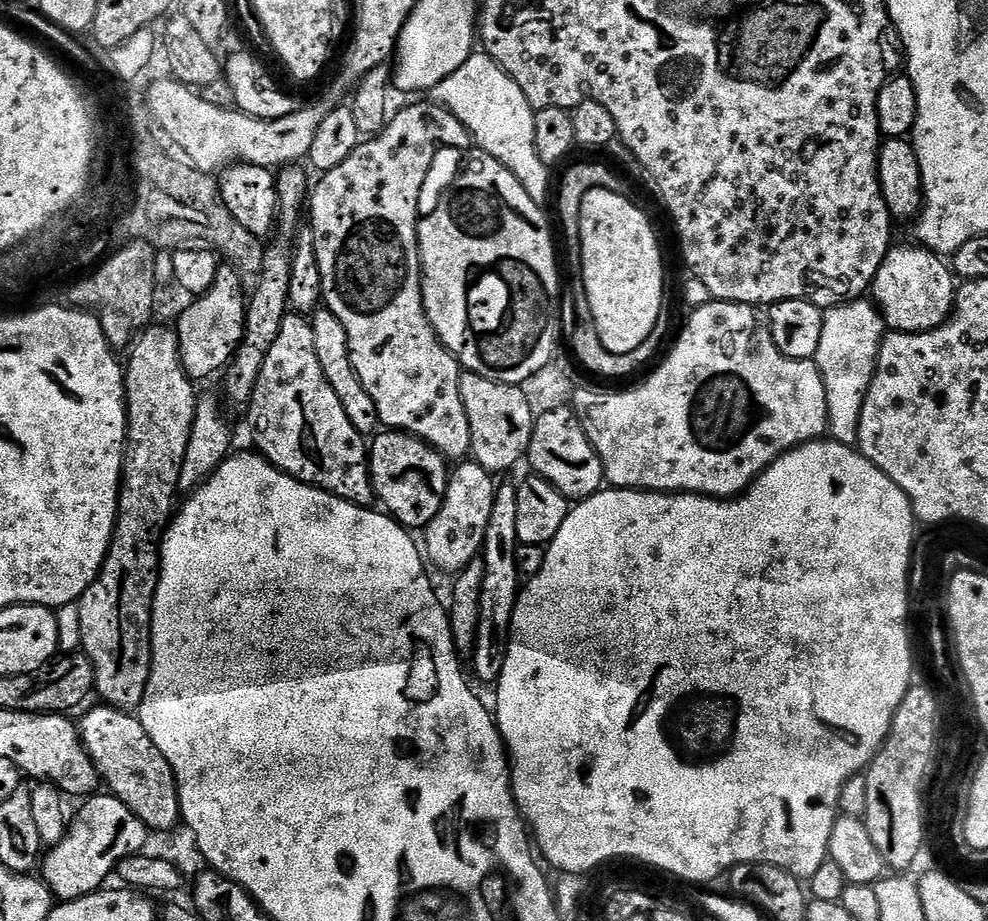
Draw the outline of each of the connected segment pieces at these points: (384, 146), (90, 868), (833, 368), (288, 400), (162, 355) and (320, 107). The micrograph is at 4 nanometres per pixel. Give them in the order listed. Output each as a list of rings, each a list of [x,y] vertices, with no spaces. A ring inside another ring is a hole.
[[[435,102],[428,104],[412,104],[409,108],[404,108],[400,113],[393,115],[389,119],[388,125],[382,129],[377,136],[369,136],[361,139],[360,145],[346,158],[346,162],[334,166],[334,170],[323,173],[319,177],[320,181],[315,181],[314,187],[310,192],[310,212],[312,208],[312,240],[316,244],[316,253],[318,254],[318,270],[322,270],[322,293],[323,303],[346,326],[346,338],[350,346],[350,362],[362,382],[366,386],[366,394],[374,398],[378,406],[380,423],[385,429],[398,432],[409,432],[411,436],[418,437],[419,440],[425,440],[431,444],[436,451],[441,452],[445,458],[452,462],[460,462],[465,459],[472,451],[470,442],[470,422],[466,418],[466,410],[462,406],[462,394],[460,393],[460,373],[462,371],[456,357],[445,348],[444,343],[440,341],[436,331],[432,329],[432,323],[428,321],[428,311],[424,308],[424,281],[420,270],[420,243],[418,234],[420,233],[420,221],[422,211],[420,212],[420,195],[424,192],[424,183],[428,180],[428,175],[432,172],[432,167],[436,164],[436,155],[440,148],[468,148],[473,147],[474,141],[472,135],[458,122],[458,118],[447,108],[440,107]]]
[[[93,794],[83,801],[77,816],[71,817],[68,832],[62,842],[51,845],[42,860],[42,876],[57,901],[68,901],[88,896],[105,887],[104,879],[117,871],[120,861],[128,856],[139,856],[148,844],[150,830],[137,816],[124,805],[117,796],[111,794]]]
[[[861,298],[825,311],[822,342],[818,342],[814,359],[816,369],[820,371],[820,377],[826,386],[827,435],[833,441],[851,445],[858,441],[864,395],[868,393],[876,373],[876,359],[885,335],[884,319],[880,317],[871,299]]]
[[[289,314],[284,317],[282,330],[278,330],[278,338],[274,346],[270,346],[266,362],[262,362],[262,374],[258,374],[258,382],[254,386],[252,399],[246,405],[246,411],[259,455],[281,472],[301,480],[303,484],[311,484],[314,488],[329,492],[331,496],[349,500],[360,508],[369,507],[376,500],[372,472],[368,469],[369,445],[366,437],[354,430],[354,422],[346,418],[346,410],[342,410],[342,402],[338,402],[334,386],[330,386],[322,374],[322,366],[314,350],[312,321],[307,315]]]
[[[152,324],[143,329],[133,343],[129,354],[128,364],[126,360],[124,368],[124,392],[127,402],[127,442],[124,449],[124,475],[120,485],[120,501],[118,502],[116,525],[114,526],[114,534],[112,535],[112,541],[108,547],[104,564],[100,567],[100,573],[96,575],[96,581],[84,591],[78,603],[82,614],[82,642],[80,646],[94,666],[94,678],[96,679],[95,695],[97,697],[100,695],[104,699],[101,701],[109,708],[121,708],[124,712],[135,713],[139,709],[140,703],[144,701],[146,686],[148,685],[150,670],[152,669],[152,603],[154,602],[154,594],[156,593],[158,578],[160,577],[160,542],[164,538],[164,530],[168,527],[174,515],[174,509],[178,504],[176,496],[178,497],[180,475],[182,474],[182,458],[186,458],[186,445],[189,442],[190,430],[193,428],[198,391],[196,392],[195,383],[185,371],[180,360],[180,343],[178,342],[176,331],[171,325],[158,326],[158,324]]]
[[[175,78],[153,79],[147,102],[159,131],[164,131],[185,152],[183,155],[189,164],[211,174],[237,162],[273,170],[299,165],[310,154],[310,146],[314,146],[318,126],[322,126],[326,114],[338,104],[338,100],[328,96],[317,104],[305,103],[296,113],[284,118],[263,121],[247,116],[235,107],[212,106],[199,91]]]

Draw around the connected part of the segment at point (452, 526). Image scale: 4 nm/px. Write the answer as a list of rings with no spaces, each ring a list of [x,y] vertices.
[[[460,462],[451,469],[442,510],[434,514],[422,532],[422,544],[433,569],[441,568],[444,572],[455,574],[481,555],[486,526],[490,523],[490,510],[494,510],[498,491],[498,484],[492,480],[495,480],[493,473],[475,462]]]

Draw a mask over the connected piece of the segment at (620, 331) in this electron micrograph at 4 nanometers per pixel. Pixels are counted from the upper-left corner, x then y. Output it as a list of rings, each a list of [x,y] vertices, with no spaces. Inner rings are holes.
[[[605,188],[590,190],[590,194],[582,198],[580,215],[582,254],[578,257],[579,275],[584,281],[588,305],[594,314],[598,338],[602,338],[602,346],[606,346],[610,354],[619,356],[637,352],[646,341],[653,339],[652,331],[664,308],[664,260],[660,257],[660,244],[647,214],[630,201],[628,196],[619,196]]]

